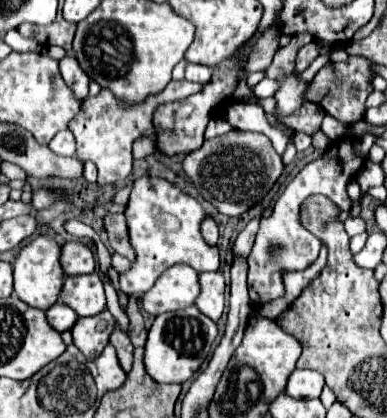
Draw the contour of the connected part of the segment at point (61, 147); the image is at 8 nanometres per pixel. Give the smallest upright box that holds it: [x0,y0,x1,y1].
[50,130,76,156]

